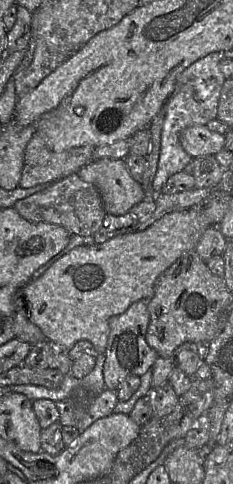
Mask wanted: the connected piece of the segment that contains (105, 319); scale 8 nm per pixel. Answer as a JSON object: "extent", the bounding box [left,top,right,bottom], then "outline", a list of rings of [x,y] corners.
{"extent":[21,209,205,354],"outline":[[[196,209],[163,215],[142,230],[120,234],[103,243],[78,246],[57,259],[41,276],[31,279],[21,294],[27,305],[29,320],[38,326],[48,341],[59,350],[69,350],[78,341],[90,341],[98,354],[105,353],[109,336],[109,319],[124,313],[139,300],[150,300],[157,278],[185,252],[193,250],[205,231]]]}

